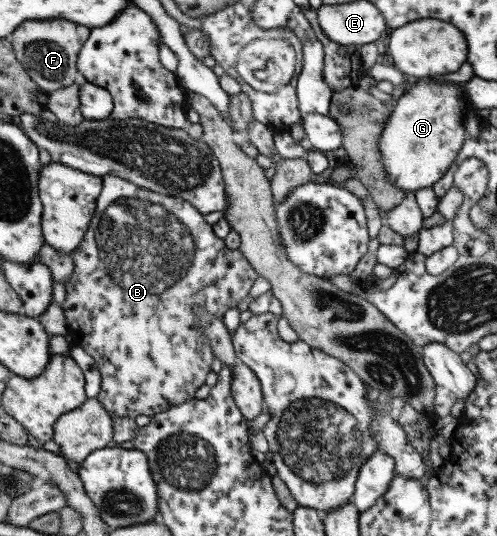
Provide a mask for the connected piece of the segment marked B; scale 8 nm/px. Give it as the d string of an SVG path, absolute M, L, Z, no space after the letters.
M103 175L101 179L101 191L96 199L94 213L83 234L80 245L70 254L73 260L73 273L63 284L65 297L63 299L63 317L67 324L67 335L69 335L69 347L78 345L82 347L95 362L100 373L100 391L93 398L99 403L110 418L128 417L133 420L137 415L151 417L155 413L164 412L167 408L183 403L193 398L193 393L200 385L205 383L205 377L209 373L213 354L209 339L203 334L201 326L197 326L199 320L193 312L193 307L201 307L208 311L213 317L223 317L223 313L231 307L237 307L237 303L248 295L255 278L258 276L249 265L247 259L238 250L229 250L224 247L224 242L213 233L211 224L203 220L203 214L199 213L188 201L180 197L166 196L155 193L148 189L137 187L135 184L121 179L115 175Z

